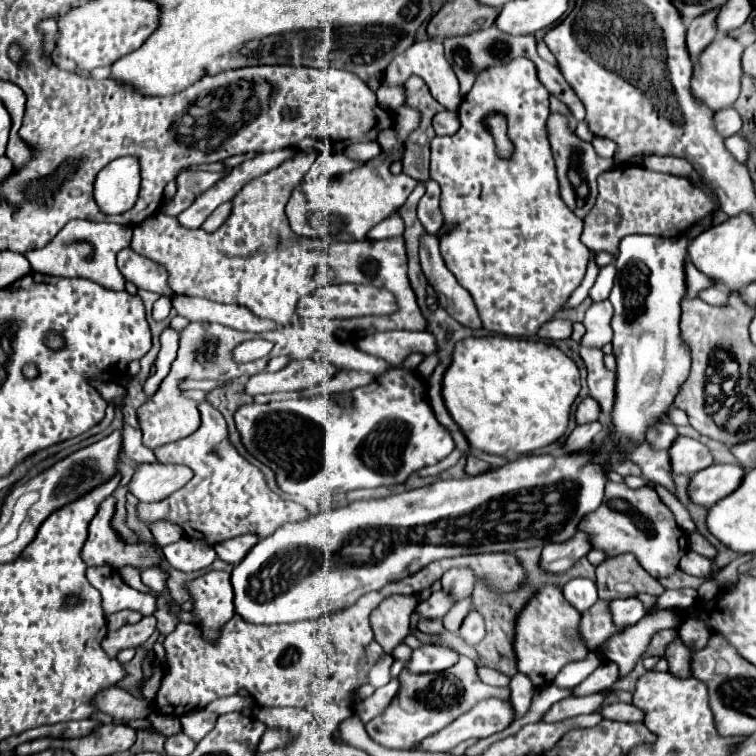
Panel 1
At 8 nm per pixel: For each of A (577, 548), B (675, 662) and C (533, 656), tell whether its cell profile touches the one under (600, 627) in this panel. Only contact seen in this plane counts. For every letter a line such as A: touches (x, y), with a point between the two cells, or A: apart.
A: apart
B: apart
C: touches (579, 635)

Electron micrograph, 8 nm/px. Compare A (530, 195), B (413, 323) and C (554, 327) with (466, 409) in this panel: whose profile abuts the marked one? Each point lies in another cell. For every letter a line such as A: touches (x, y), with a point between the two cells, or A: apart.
A: touches (516, 336)
B: apart
C: touches (544, 340)

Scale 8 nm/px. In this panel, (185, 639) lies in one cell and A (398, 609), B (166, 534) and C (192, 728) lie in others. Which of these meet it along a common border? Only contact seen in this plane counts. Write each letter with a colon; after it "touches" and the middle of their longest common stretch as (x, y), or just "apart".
A: touches (379, 605)
B: apart
C: touches (191, 710)

